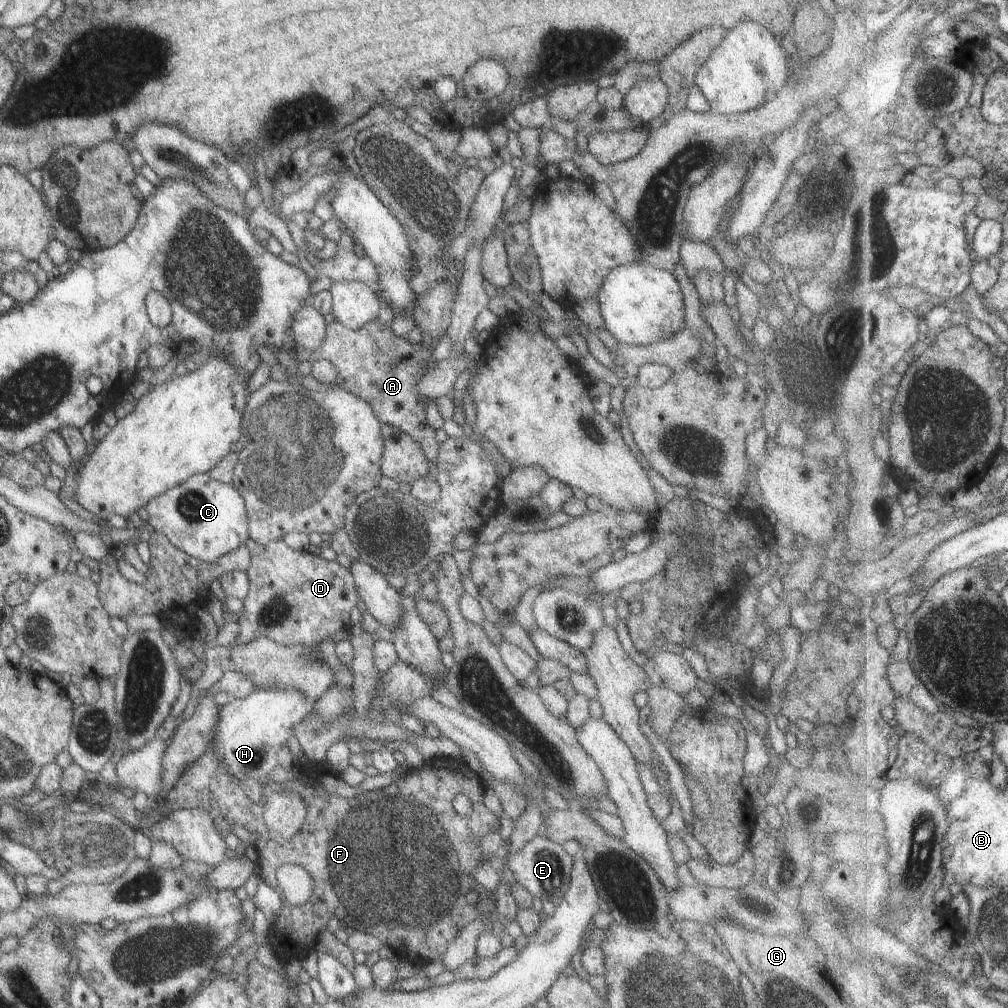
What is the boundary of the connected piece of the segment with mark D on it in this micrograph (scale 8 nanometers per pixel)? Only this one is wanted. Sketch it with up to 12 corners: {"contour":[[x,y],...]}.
{"contour":[[281,539],[244,541],[229,648],[313,649],[348,629],[348,568]]}

